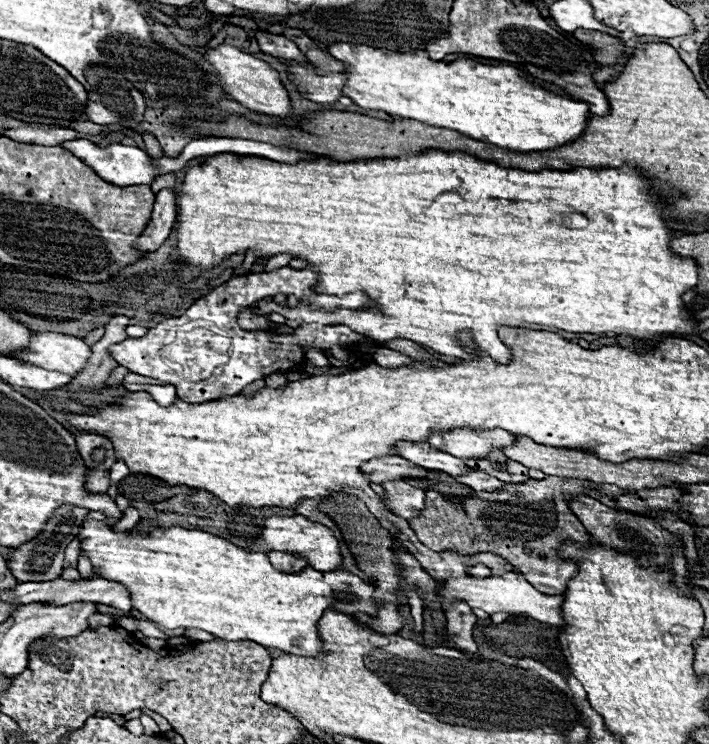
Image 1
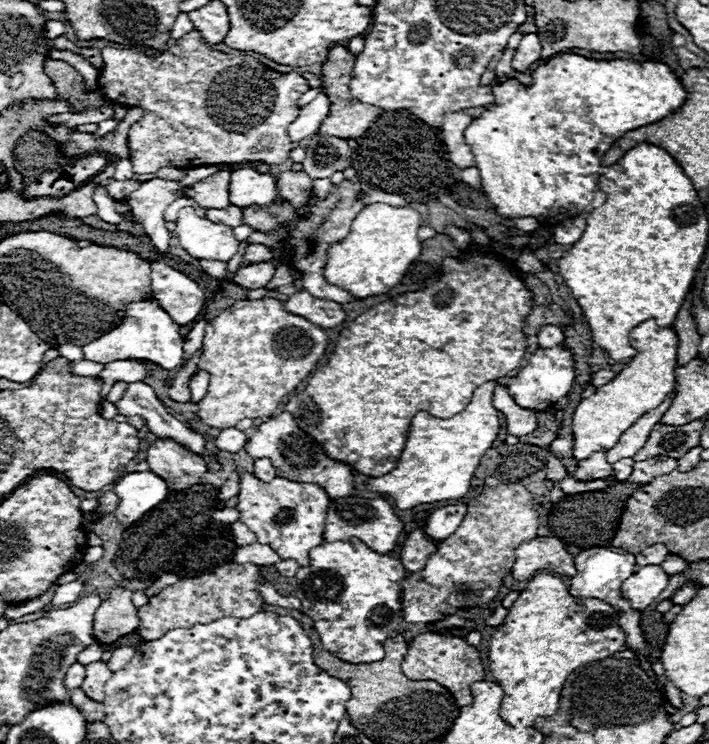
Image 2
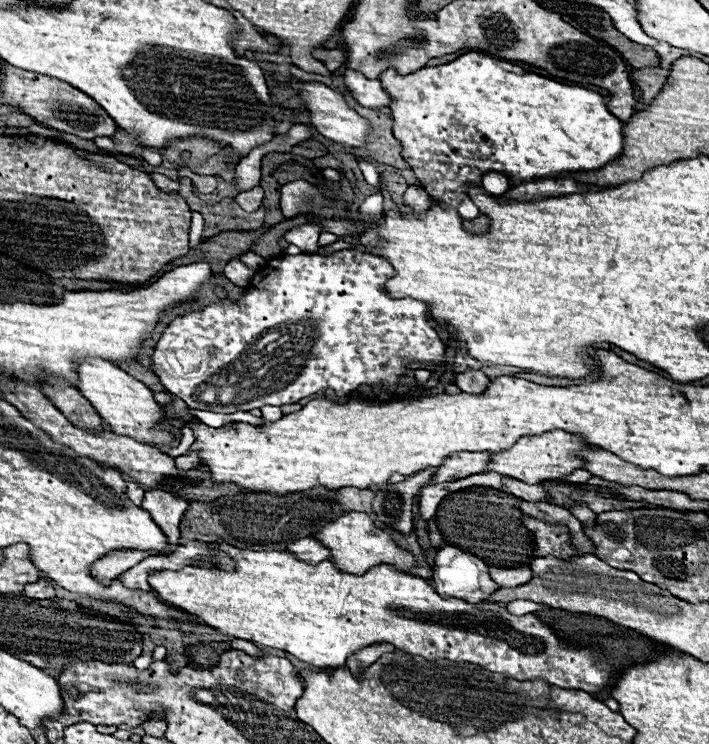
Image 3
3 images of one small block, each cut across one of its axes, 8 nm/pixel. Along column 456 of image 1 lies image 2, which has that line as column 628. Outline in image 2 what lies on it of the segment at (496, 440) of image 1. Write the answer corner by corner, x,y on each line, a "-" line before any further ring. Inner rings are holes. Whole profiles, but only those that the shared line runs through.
674,394
668,396
668,400
664,400
664,404
660,404
652,412
646,412
644,416
640,416
640,420
636,420
636,424
632,424
632,428
628,428
628,432
624,432
624,436
620,436
616,446
606,452
606,460
610,464
614,464
622,458
632,458
646,444
648,432
654,428
654,424
660,422
664,412
670,408
672,398
674,398

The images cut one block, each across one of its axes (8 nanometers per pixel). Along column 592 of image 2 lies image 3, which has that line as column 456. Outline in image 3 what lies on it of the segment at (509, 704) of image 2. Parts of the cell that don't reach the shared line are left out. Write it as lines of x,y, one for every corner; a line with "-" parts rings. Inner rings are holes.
222,540
216,544
234,560
234,572
210,572
200,566
186,566
178,572
150,572
148,584
164,604
188,612
200,624
214,628
218,634
290,652
298,660
318,668
340,668
346,664
346,658
358,648
370,646
374,642
390,642
396,648
414,656
422,656
426,660
448,658
456,662
470,662
492,672
512,676
516,680
542,678
552,686
568,690
598,692
610,684
614,668
608,662
598,660
600,654
596,650
566,646
534,614
514,616
500,604
470,604
458,598
440,598
424,578
410,576
386,564
376,566
362,576
356,576
340,572
330,560
324,560
318,566
310,566
286,552
234,548
-
488,636
496,636
496,652
488,652

